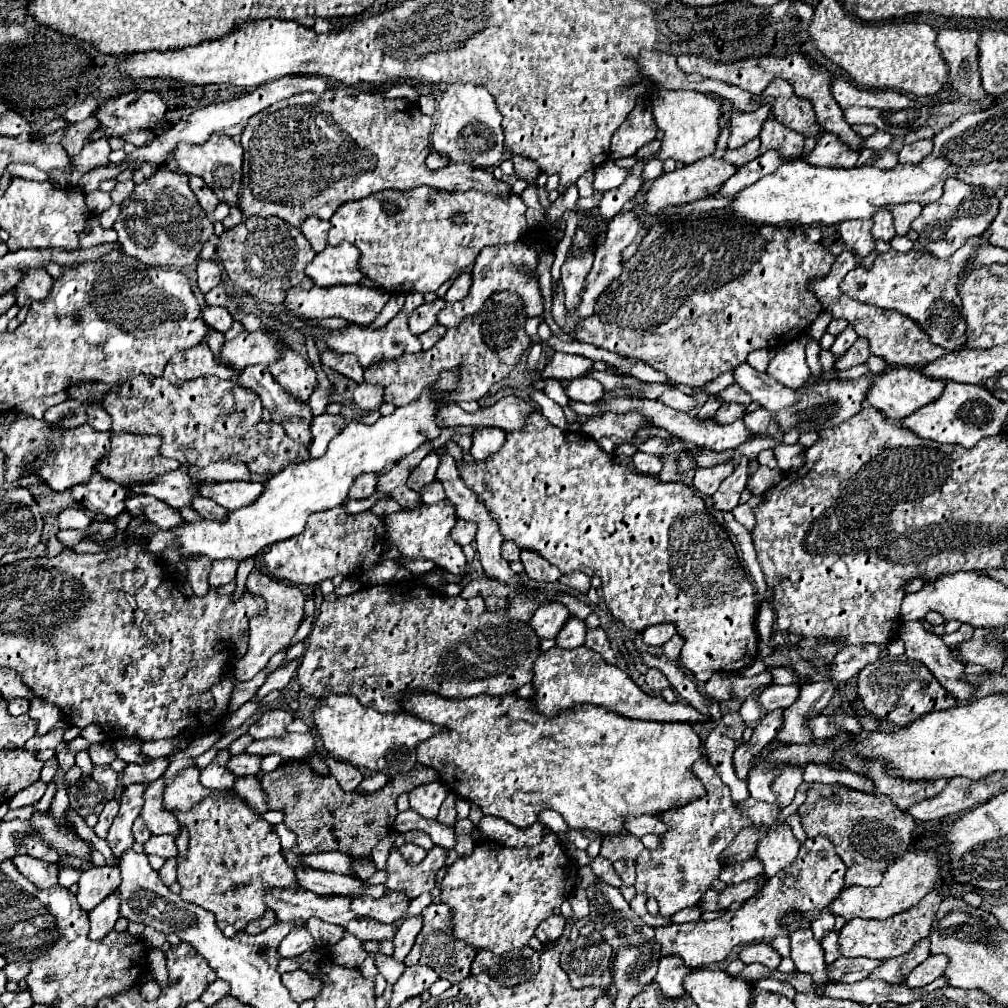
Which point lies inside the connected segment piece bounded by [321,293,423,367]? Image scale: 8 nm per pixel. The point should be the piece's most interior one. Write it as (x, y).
(370, 346)

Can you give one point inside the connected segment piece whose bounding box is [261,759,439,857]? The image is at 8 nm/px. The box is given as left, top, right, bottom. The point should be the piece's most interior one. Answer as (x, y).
(325, 818)

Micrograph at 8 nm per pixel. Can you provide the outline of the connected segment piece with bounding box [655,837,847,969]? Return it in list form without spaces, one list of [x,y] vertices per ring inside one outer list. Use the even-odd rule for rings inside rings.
[[[815,837],[807,839],[797,859],[783,871],[779,871],[775,877],[767,881],[767,885],[757,893],[757,897],[751,897],[743,903],[739,911],[727,911],[721,919],[715,921],[699,921],[699,923],[683,923],[683,925],[669,925],[659,927],[657,931],[657,943],[661,943],[661,955],[679,955],[685,959],[685,965],[695,969],[701,965],[723,961],[733,947],[757,943],[765,939],[775,939],[779,935],[793,933],[799,929],[799,923],[783,925],[785,913],[799,913],[801,917],[811,921],[825,909],[829,903],[843,891],[845,887],[845,871],[841,857],[835,853],[831,841],[827,837]]]

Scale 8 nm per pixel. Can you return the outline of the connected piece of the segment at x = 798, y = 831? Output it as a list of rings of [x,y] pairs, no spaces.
[[[799,813],[789,815],[789,817],[785,819],[785,823],[787,823],[787,825],[791,825],[791,829],[793,829],[795,837],[799,839],[799,843],[803,843],[803,841],[807,839],[807,833],[805,833],[805,831],[803,831],[803,827],[801,827],[801,817],[799,817]]]

